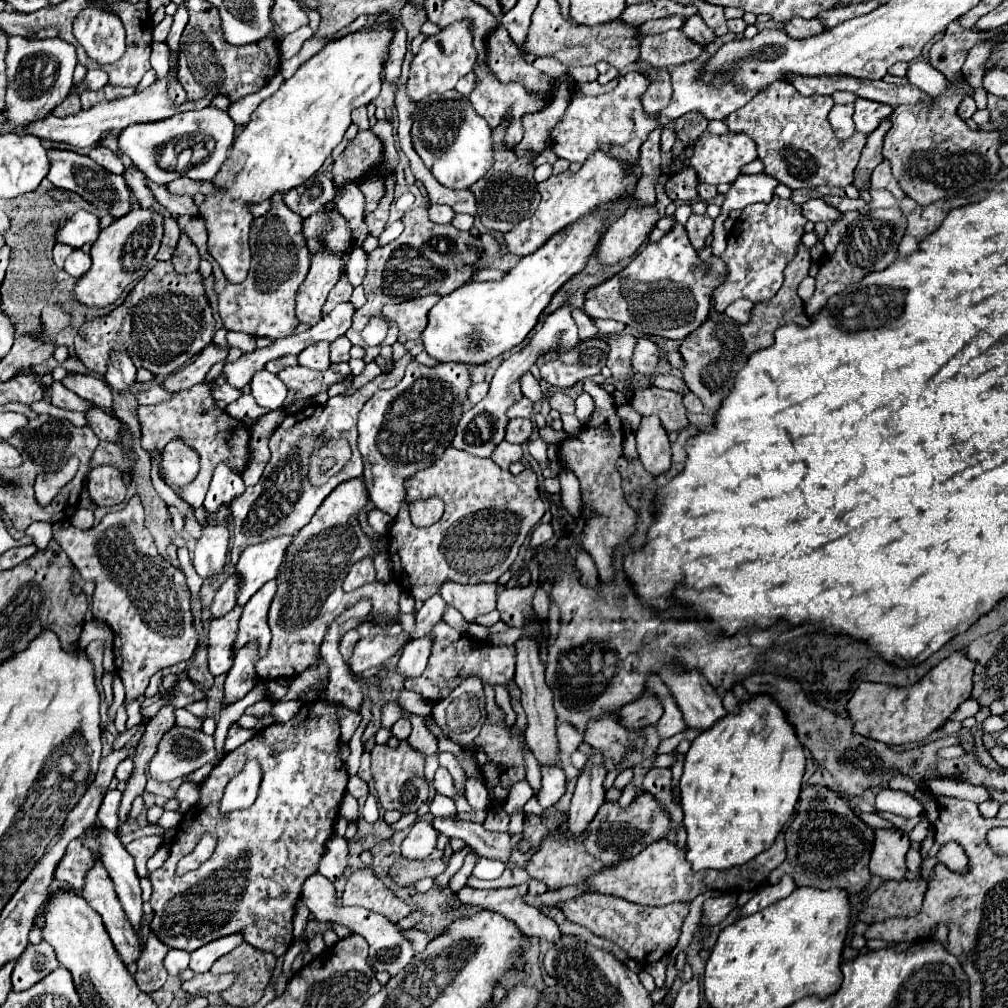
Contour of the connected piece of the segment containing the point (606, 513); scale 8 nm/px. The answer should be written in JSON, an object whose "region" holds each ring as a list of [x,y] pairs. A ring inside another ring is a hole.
{"region":[[[584,384],[584,392],[588,392],[594,398],[594,412],[588,418],[588,422],[582,426],[582,430],[574,436],[568,436],[560,444],[560,464],[574,472],[574,476],[580,482],[580,494],[582,494],[582,506],[580,510],[588,508],[594,516],[586,520],[580,544],[582,548],[594,558],[598,574],[604,582],[610,582],[614,568],[612,568],[612,550],[622,540],[630,538],[636,526],[636,512],[628,506],[624,500],[624,492],[620,488],[620,474],[616,470],[616,460],[622,456],[622,444],[624,444],[624,428],[616,414],[616,404],[612,394],[602,390],[598,384]]]}

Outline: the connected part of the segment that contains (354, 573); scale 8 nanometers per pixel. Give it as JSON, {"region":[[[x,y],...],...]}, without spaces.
{"region":[[[364,558],[364,560],[356,562],[356,564],[350,568],[350,572],[348,572],[342,588],[344,588],[344,592],[352,592],[352,590],[356,590],[356,588],[360,588],[360,586],[364,586],[364,584],[374,582],[374,580],[376,580],[376,572],[374,572],[372,560],[370,560],[370,558]]]}

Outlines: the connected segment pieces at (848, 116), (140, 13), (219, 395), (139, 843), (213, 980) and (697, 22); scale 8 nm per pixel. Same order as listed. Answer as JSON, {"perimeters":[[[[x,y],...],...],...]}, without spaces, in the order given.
{"perimeters":[[[[836,104],[828,114],[832,130],[836,132],[836,136],[840,140],[846,140],[846,138],[850,138],[854,134],[852,114],[854,114],[854,104]]],[[[118,4],[118,18],[124,22],[126,30],[126,52],[120,62],[104,64],[100,68],[108,72],[110,84],[136,86],[142,76],[150,70],[150,50],[152,50],[152,18],[148,14],[148,4]]],[[[206,380],[208,388],[210,388],[210,394],[214,394],[214,400],[222,400],[226,404],[234,402],[240,398],[240,390],[236,388],[230,388],[230,384],[222,384],[222,386],[216,386],[214,380]]],[[[144,836],[144,838],[138,838],[138,840],[132,840],[126,850],[134,856],[134,862],[136,862],[136,874],[140,878],[148,876],[148,870],[146,870],[146,862],[148,858],[160,848],[162,844],[162,838],[160,836]]],[[[210,972],[198,974],[192,980],[182,984],[182,990],[192,994],[192,996],[206,996],[206,994],[220,994],[226,986],[230,986],[234,980],[234,974],[222,974],[214,976]]],[[[698,14],[686,20],[686,24],[684,24],[682,32],[684,32],[692,42],[696,42],[696,44],[698,44],[698,46],[702,46],[702,48],[706,48],[706,46],[716,38],[714,30],[712,30],[712,28],[708,28],[708,26],[704,24],[704,20],[702,20]]]]}

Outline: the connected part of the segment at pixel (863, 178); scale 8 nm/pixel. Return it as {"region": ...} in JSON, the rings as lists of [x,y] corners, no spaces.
{"region":[[[890,118],[882,120],[880,126],[868,134],[868,142],[862,150],[862,158],[856,166],[856,174],[854,174],[854,186],[862,188],[870,182],[870,172],[884,160],[882,158],[882,146],[884,146],[884,136],[890,130]]]}

